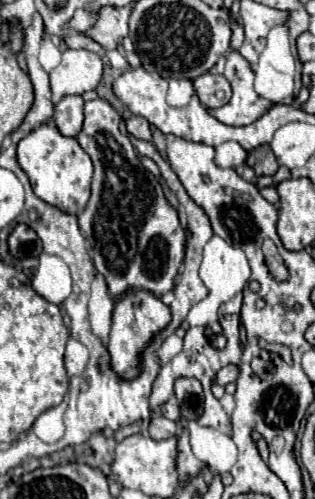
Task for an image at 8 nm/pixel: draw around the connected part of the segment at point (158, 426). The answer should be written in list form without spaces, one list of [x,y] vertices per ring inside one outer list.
[[[162,415],[158,417],[152,417],[150,421],[150,437],[152,439],[168,439],[168,437],[174,437],[178,433],[178,425]]]

